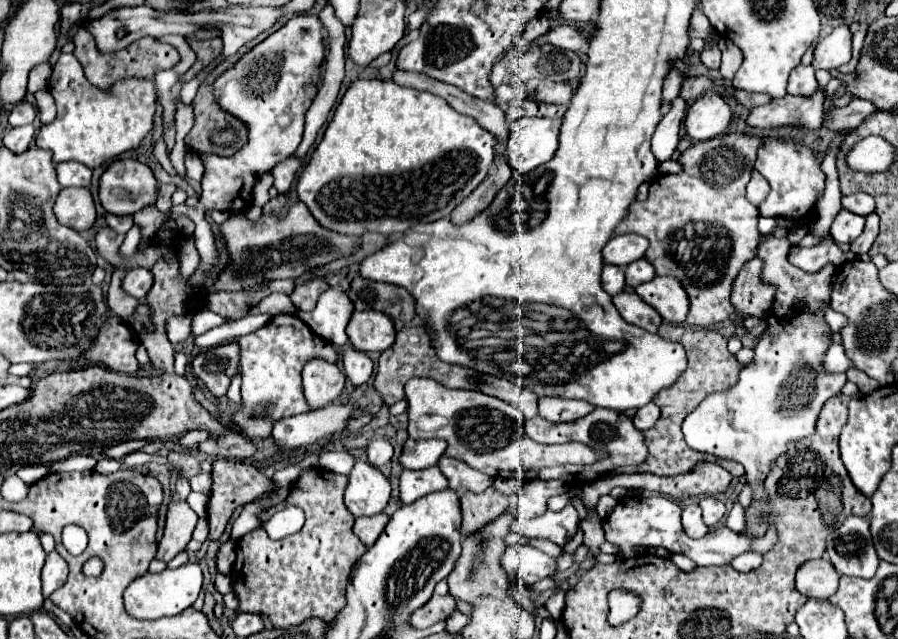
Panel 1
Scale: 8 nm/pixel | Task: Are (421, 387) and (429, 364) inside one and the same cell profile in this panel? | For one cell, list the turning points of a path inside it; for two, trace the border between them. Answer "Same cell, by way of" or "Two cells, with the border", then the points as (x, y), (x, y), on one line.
Two cells, with the border (405, 398), (404, 387), (410, 379), (414, 377), (427, 377), (438, 381), (438, 383), (450, 389), (479, 391), (502, 399)

